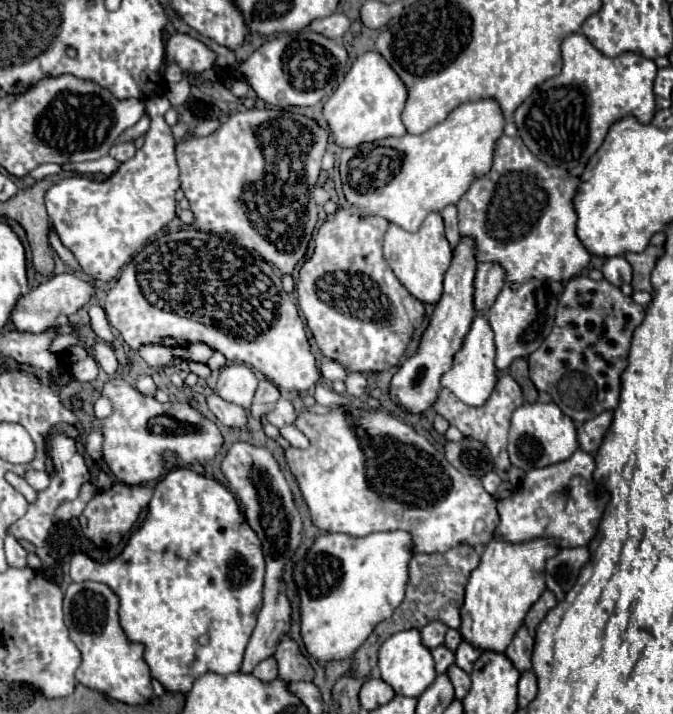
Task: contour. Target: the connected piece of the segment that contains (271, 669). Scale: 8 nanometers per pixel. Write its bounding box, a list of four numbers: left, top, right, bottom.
[252,657,278,683]

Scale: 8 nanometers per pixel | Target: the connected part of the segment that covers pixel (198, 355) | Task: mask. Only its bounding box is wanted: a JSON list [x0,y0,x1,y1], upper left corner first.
[184,343,214,363]

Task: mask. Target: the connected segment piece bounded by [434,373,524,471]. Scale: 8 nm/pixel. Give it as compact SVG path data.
M502 373L498 383L496 383L496 389L494 393L490 395L490 399L486 401L486 405L482 407L468 407L464 405L460 399L456 399L448 389L442 389L438 393L438 399L434 403L434 411L440 413L450 425L458 427L462 435L466 435L468 439L476 439L480 443L484 443L492 457L494 457L494 463L500 467L500 469L508 469L510 467L510 459L506 455L506 443L508 443L508 429L510 429L510 417L512 417L512 411L516 407L520 407L524 403L522 399L522 391L520 391L520 385L508 375L508 373Z

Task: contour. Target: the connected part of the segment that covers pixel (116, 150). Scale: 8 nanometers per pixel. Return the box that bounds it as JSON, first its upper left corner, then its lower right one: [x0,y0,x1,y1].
[110,143,136,163]

